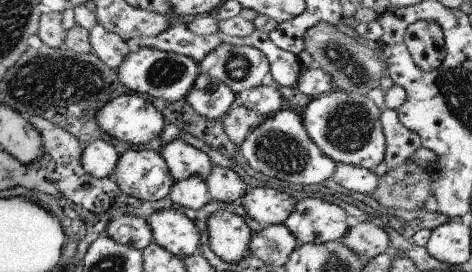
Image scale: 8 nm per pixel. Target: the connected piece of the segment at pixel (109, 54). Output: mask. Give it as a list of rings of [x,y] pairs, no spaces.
[[[96,24],[89,31],[91,52],[104,59],[108,66],[118,68],[123,58],[133,48],[120,35],[106,30],[102,25]]]

